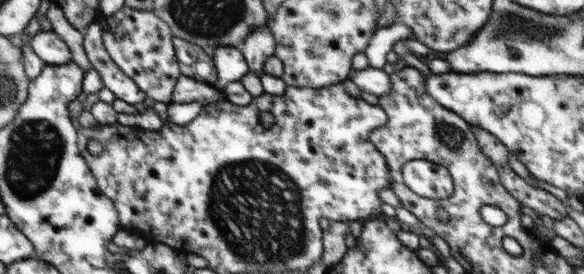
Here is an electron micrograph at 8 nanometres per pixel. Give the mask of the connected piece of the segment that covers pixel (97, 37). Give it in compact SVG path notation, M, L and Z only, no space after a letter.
M100 16L83 32L83 45L92 68L99 73L103 86L112 91L121 101L131 105L145 101L146 93L141 91L132 79L127 79L104 48L102 27L103 17Z

